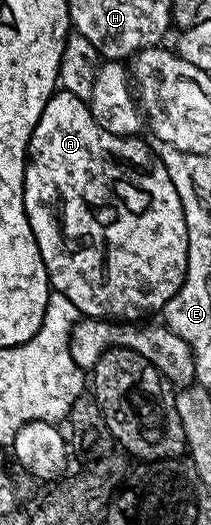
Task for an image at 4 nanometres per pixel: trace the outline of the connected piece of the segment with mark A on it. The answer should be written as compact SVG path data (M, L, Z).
M58 89L47 100L47 104L43 108L43 116L39 116L39 124L35 124L35 132L31 132L31 140L29 141L29 157L25 164L25 211L27 212L27 220L31 224L31 232L35 232L35 244L39 244L39 252L43 256L43 264L47 268L47 276L49 277L49 285L54 291L63 296L67 296L67 300L71 300L71 304L75 304L78 315L87 318L100 318L102 320L137 320L140 314L149 314L152 310L164 311L168 307L171 296L175 296L175 292L179 292L179 288L185 279L187 272L187 220L183 212L183 204L179 200L179 192L175 192L175 186L171 184L171 176L167 176L167 168L163 168L160 157L156 153L149 151L149 146L137 136L126 136L124 134L112 134L107 132L107 128L103 128L96 120L93 119L93 113L89 111L86 99L77 98L71 92Z

